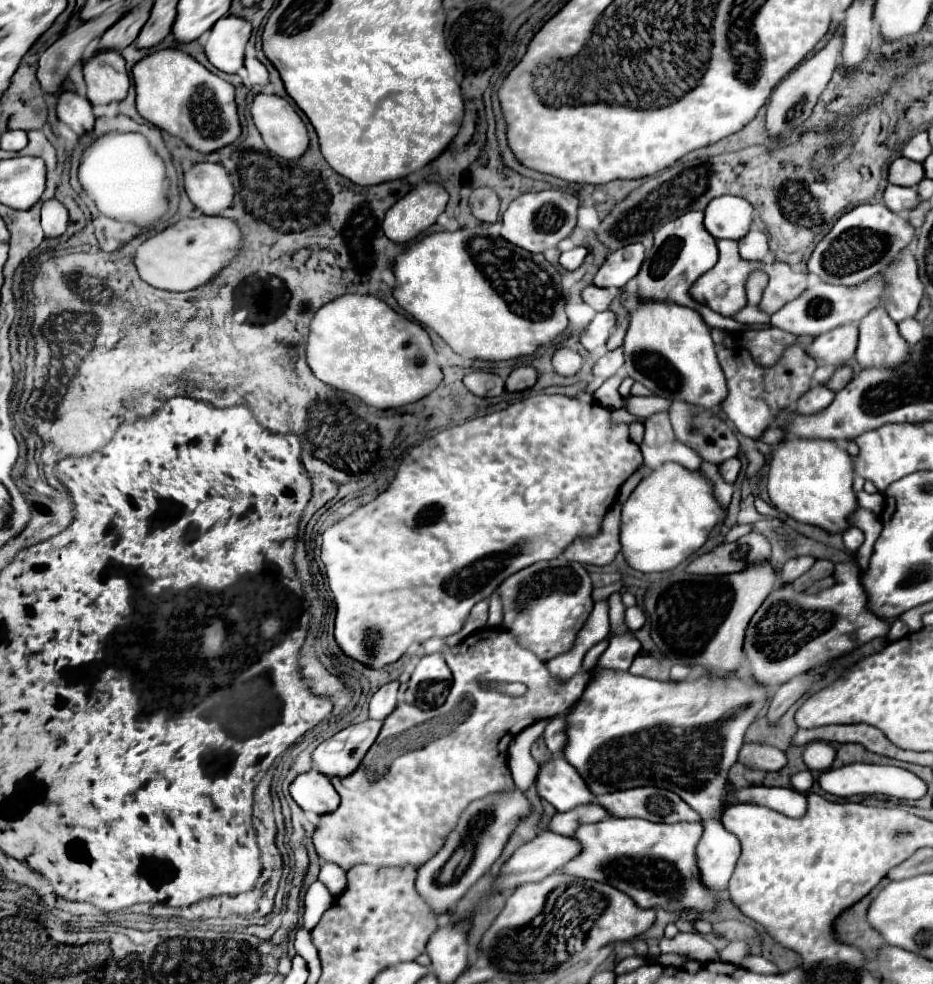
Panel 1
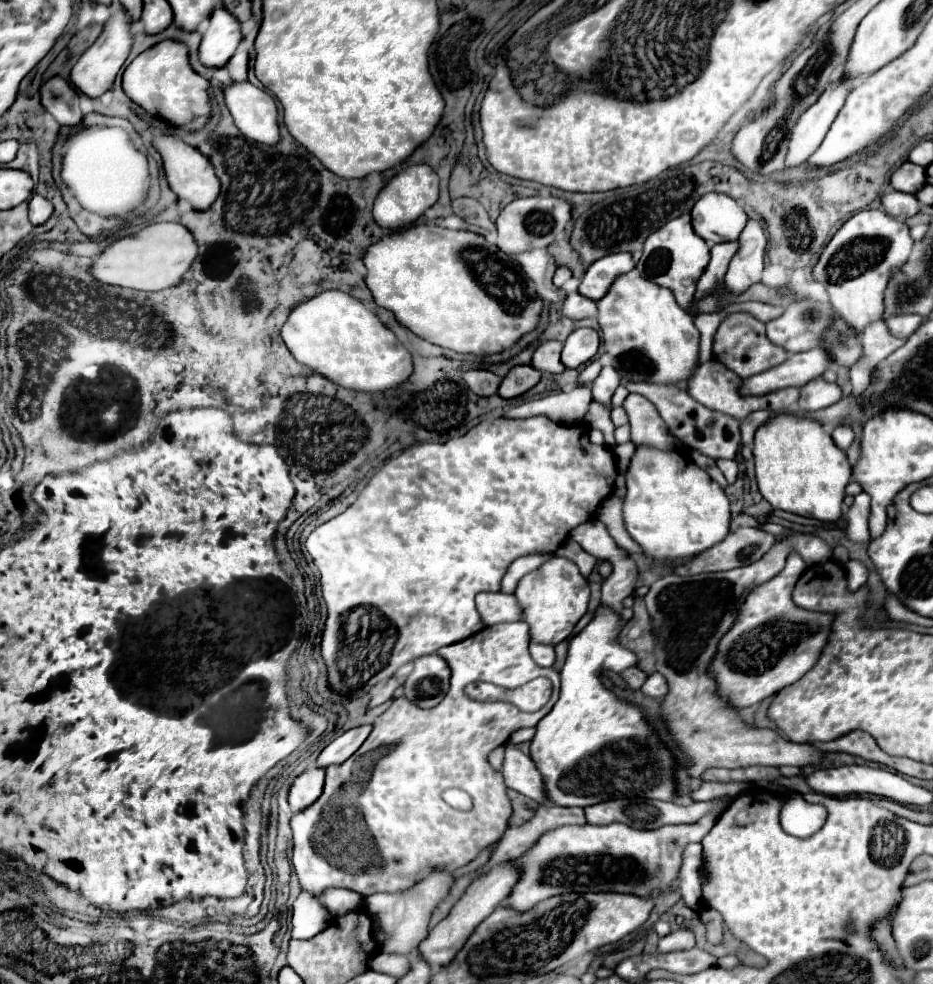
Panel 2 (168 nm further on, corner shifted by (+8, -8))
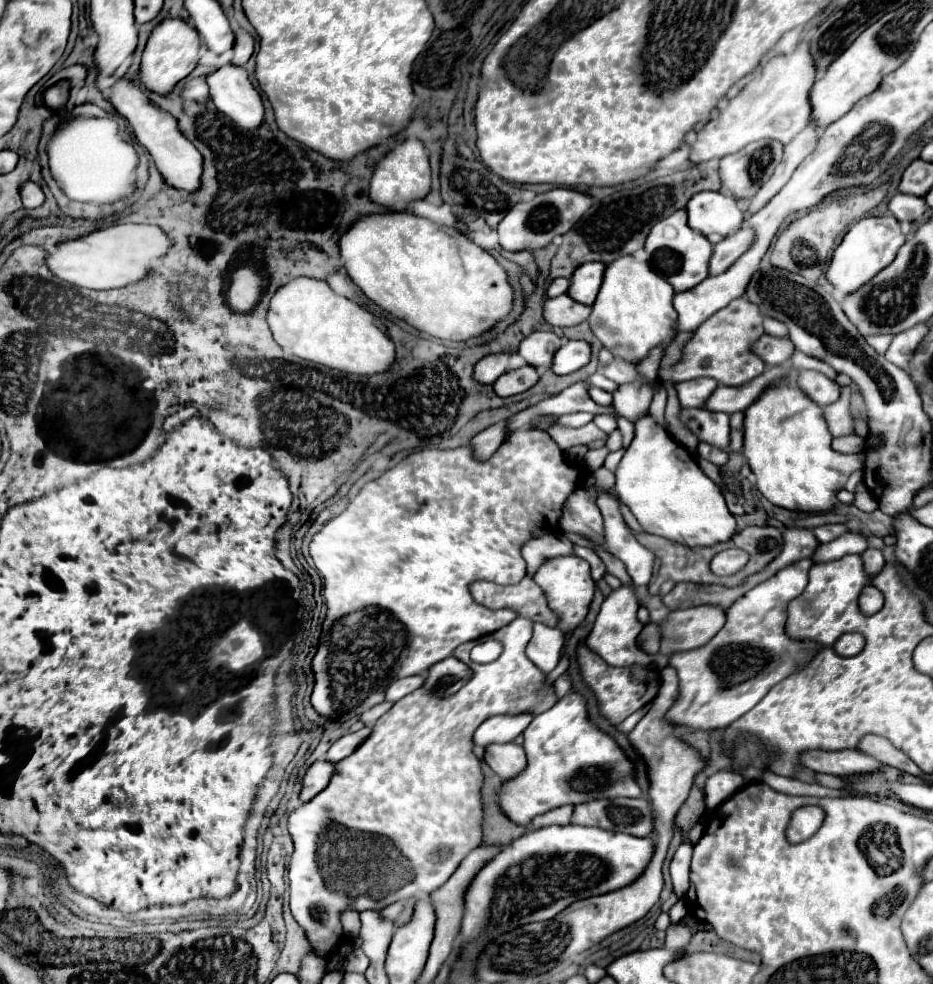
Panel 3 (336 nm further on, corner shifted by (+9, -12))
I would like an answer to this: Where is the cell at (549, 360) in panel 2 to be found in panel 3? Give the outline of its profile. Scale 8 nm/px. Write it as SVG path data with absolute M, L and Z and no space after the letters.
M535 331L519 343L519 355L533 367L549 367L561 339L553 331Z

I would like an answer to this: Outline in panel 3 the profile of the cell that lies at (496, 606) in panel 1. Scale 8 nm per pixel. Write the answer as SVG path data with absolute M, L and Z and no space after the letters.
M543 535L537 539L529 539L529 543L523 545L521 553L527 561L527 573L535 573L545 559L559 557L559 555L573 555L575 543L569 543L565 535Z

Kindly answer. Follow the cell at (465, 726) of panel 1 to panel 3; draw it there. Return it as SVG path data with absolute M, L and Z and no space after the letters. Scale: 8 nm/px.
M517 617L515 621L511 621L509 625L501 627L499 631L487 635L485 639L497 639L503 643L503 653L497 661L493 663L485 663L485 665L479 665L479 663L473 663L469 659L469 653L471 649L479 643L479 641L469 641L469 643L463 643L455 649L455 657L465 661L471 669L473 669L473 677L467 681L465 687L461 687L457 693L449 695L449 697L437 697L435 693L431 691L425 691L425 689L419 689L415 693L409 693L407 697L399 699L373 727L373 733L371 737L355 751L351 753L349 757L345 757L343 761L339 761L335 765L335 775L329 783L329 787L325 791L321 791L317 797L313 797L311 801L303 803L297 811L293 811L289 815L289 833L291 833L291 839L295 843L295 853L291 857L291 865L289 865L289 881L291 881L291 913L295 917L295 921L303 927L305 931L305 937L311 945L313 951L317 951L317 955L327 955L333 947L337 947L337 943L343 939L343 929L341 929L341 913L347 911L347 909L353 909L353 911L373 911L373 909L383 909L395 901L403 901L403 899L409 899L413 897L415 893L431 893L435 889L439 889L449 877L451 873L459 867L459 863L467 857L469 851L473 849L465 849L465 847L479 847L481 843L481 819L483 819L483 811L481 811L481 783L483 783L484 776L481 770L480 760L475 757L473 753L473 731L487 719L487 717L493 717L493 715L517 715L517 713L531 713L531 715L537 715L537 713L543 713L547 711L549 707L555 705L555 691L551 687L545 685L545 675L543 671L539 671L525 655L525 647L529 643L533 635L533 621L531 619L525 619L525 617Z

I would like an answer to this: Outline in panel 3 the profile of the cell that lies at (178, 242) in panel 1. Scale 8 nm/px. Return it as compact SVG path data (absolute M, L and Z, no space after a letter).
M111 225L55 245L47 251L45 265L55 277L71 285L87 289L117 289L147 277L151 263L161 259L169 247L171 239L155 225Z

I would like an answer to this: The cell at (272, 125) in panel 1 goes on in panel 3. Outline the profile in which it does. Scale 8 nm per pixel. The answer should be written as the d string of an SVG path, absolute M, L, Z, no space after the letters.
M227 63L209 73L205 79L217 111L225 113L241 129L255 129L261 125L263 101L253 89L243 67Z

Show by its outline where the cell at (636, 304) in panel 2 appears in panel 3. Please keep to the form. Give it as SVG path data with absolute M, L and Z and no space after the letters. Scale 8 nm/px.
M623 255L605 267L603 285L587 321L595 337L615 357L637 363L647 357L649 349L657 345L667 347L675 337L677 313L671 303L673 295L673 285L661 279L647 263L637 261L633 255Z

